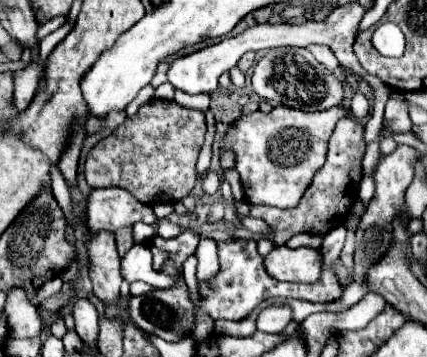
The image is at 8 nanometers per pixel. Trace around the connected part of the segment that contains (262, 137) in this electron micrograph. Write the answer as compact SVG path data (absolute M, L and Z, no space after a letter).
M285 105L273 107L271 113L255 111L251 115L243 115L237 125L225 135L225 143L231 143L231 149L237 155L237 171L241 175L243 193L249 205L271 205L279 209L293 209L299 205L303 193L311 185L311 179L315 171L319 171L325 163L327 155L327 143L333 133L333 127L339 119L347 115L347 109L343 105L333 107L329 111L317 111L317 113L305 113L297 109L289 109Z

